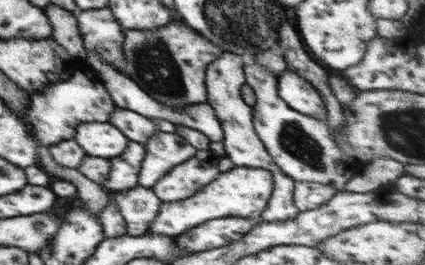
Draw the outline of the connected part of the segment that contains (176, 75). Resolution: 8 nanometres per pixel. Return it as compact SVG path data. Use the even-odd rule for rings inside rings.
M171 21L166 26L154 30L123 29L124 53L123 72L144 90L148 96L158 100L172 110L186 108L190 104L207 102L207 88L205 85L206 66L214 62L222 50L208 42L204 36L196 34L184 21Z

